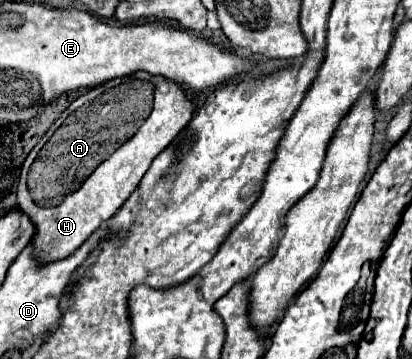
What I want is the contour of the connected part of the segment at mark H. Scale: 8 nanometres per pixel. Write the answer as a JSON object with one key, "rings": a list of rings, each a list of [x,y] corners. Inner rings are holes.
{"rings":[[[155,76],[155,96],[151,104],[151,116],[139,124],[139,132],[135,132],[127,144],[119,144],[119,148],[115,148],[115,152],[111,152],[111,156],[107,156],[107,160],[103,160],[103,164],[99,164],[99,168],[95,168],[95,172],[91,172],[91,176],[87,176],[87,180],[83,180],[83,184],[79,184],[79,188],[71,192],[67,200],[63,200],[63,204],[55,204],[55,208],[39,208],[39,204],[31,200],[31,192],[17,192],[19,210],[25,212],[37,226],[33,248],[41,262],[53,262],[69,256],[103,222],[107,222],[139,186],[153,158],[173,142],[173,138],[191,122],[193,112],[197,110],[195,102],[185,94],[185,90],[163,76]]]}

